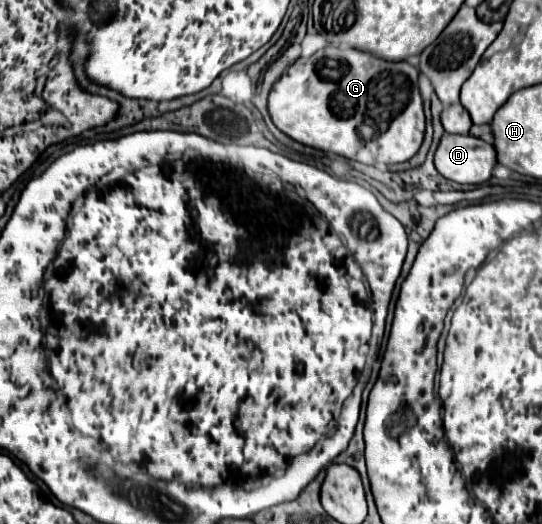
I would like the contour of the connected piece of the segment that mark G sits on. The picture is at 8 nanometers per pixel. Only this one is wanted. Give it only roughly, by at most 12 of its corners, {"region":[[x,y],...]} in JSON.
{"region":[[358,49],[296,59],[268,97],[294,141],[414,157],[418,69]]}

